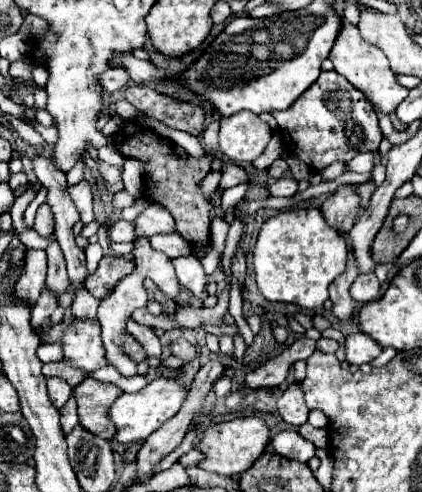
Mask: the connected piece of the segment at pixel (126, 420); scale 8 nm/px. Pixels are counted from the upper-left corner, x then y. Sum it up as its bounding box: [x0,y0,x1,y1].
[110,377,186,445]

